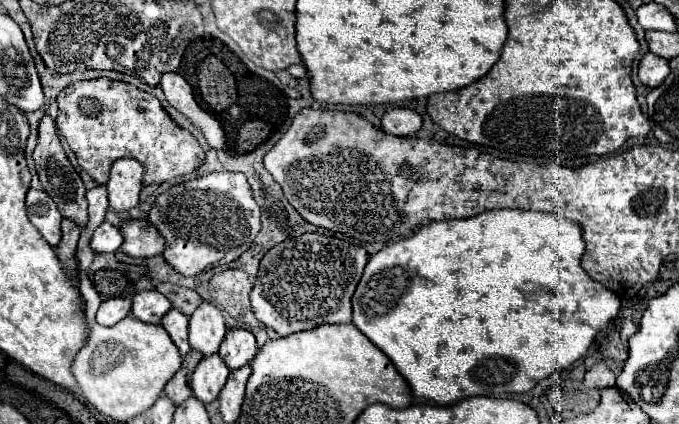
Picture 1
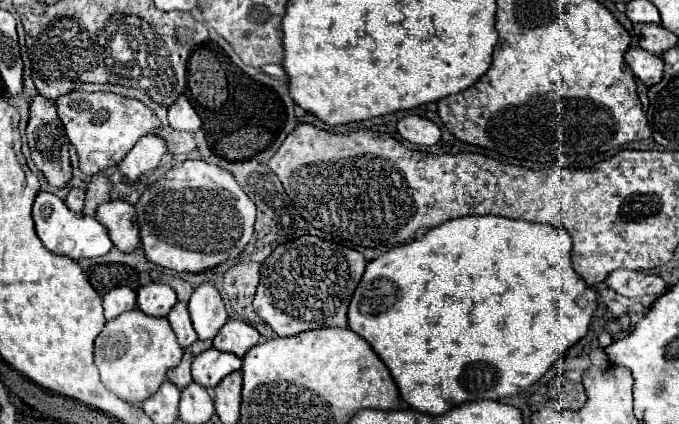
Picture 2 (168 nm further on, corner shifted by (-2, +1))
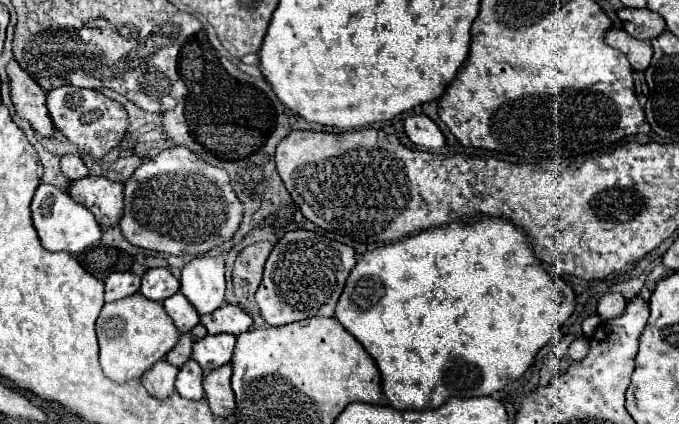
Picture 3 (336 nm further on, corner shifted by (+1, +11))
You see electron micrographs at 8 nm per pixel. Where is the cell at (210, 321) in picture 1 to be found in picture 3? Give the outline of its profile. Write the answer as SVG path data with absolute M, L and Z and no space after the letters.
M197 256L181 270L181 294L193 304L199 316L215 312L225 300L223 256Z

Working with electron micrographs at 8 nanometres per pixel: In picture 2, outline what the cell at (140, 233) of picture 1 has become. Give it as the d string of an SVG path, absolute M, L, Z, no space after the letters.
M110 200L96 208L96 220L108 230L114 246L122 252L130 252L140 246L138 226L132 218L134 214L134 206L124 200Z

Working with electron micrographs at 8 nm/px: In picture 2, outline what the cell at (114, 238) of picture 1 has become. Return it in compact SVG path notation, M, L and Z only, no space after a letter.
M38 192L36 200L34 200L34 224L36 224L36 232L42 240L42 244L58 256L68 256L72 260L80 260L80 258L94 258L94 256L102 256L106 254L114 244L108 238L108 232L104 226L100 226L100 222L92 216L84 216L84 214L76 214L72 210L68 210L68 206L64 204L64 200L60 200L56 194L50 192Z

